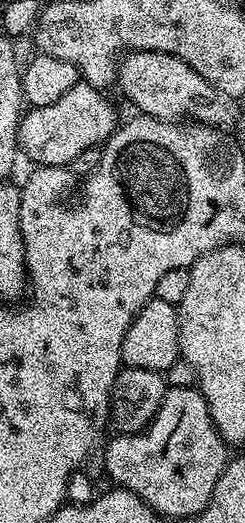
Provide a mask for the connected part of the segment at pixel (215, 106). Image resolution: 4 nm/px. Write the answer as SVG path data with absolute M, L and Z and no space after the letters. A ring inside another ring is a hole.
M135 50L126 53L117 67L117 81L121 90L138 106L142 115L166 120L188 120L214 128L224 127L229 118L226 99L195 68L173 54L154 50Z

